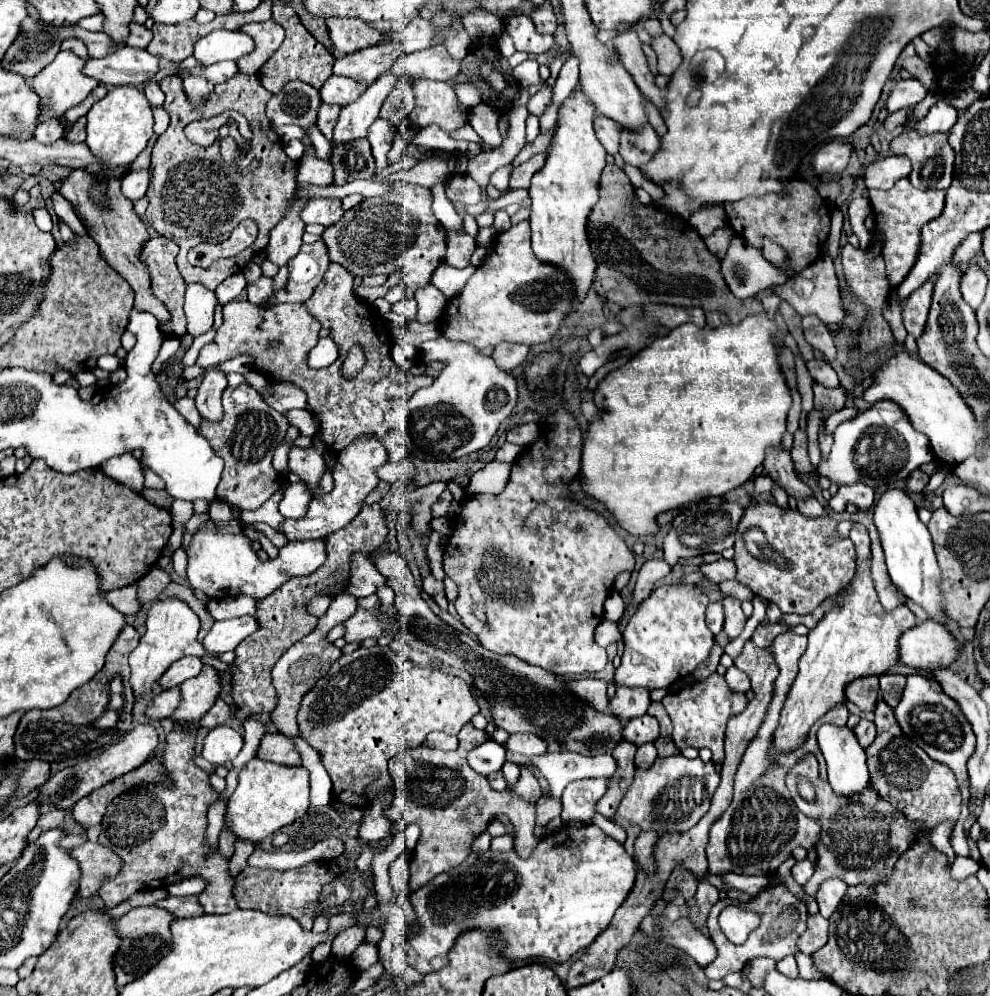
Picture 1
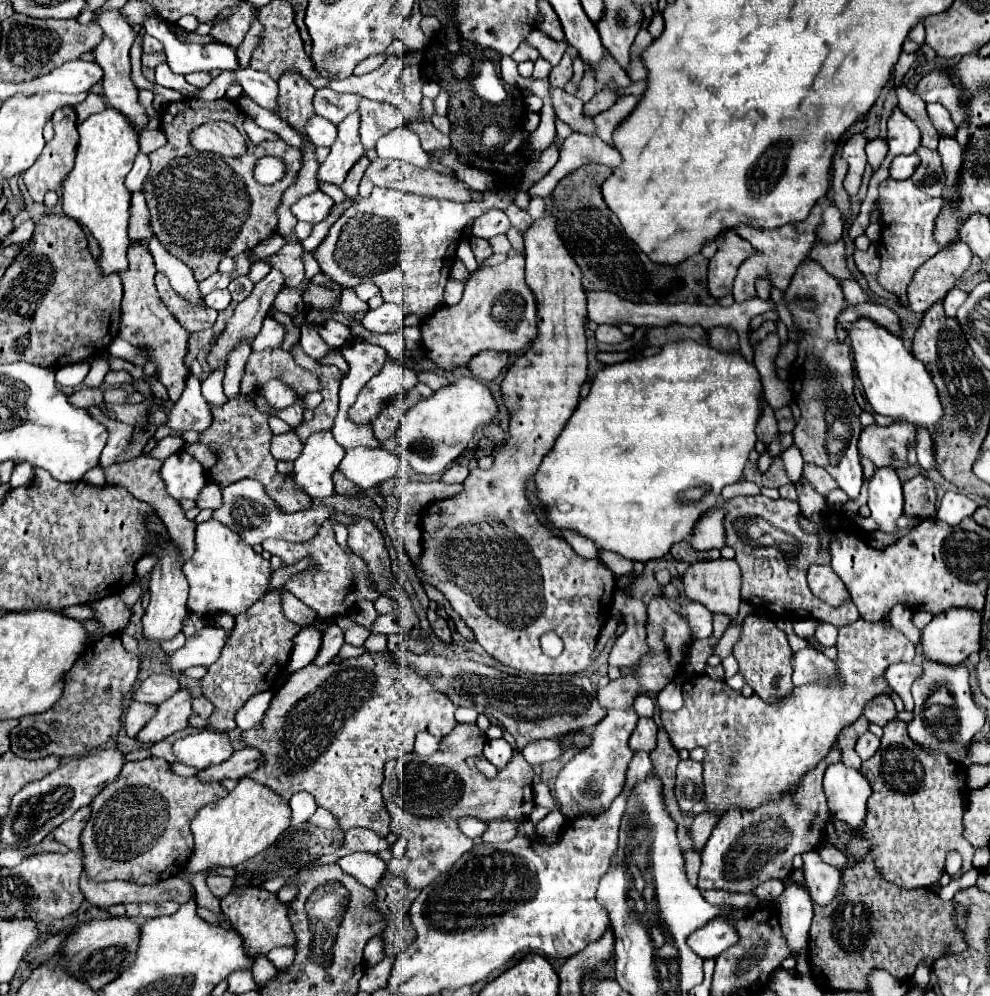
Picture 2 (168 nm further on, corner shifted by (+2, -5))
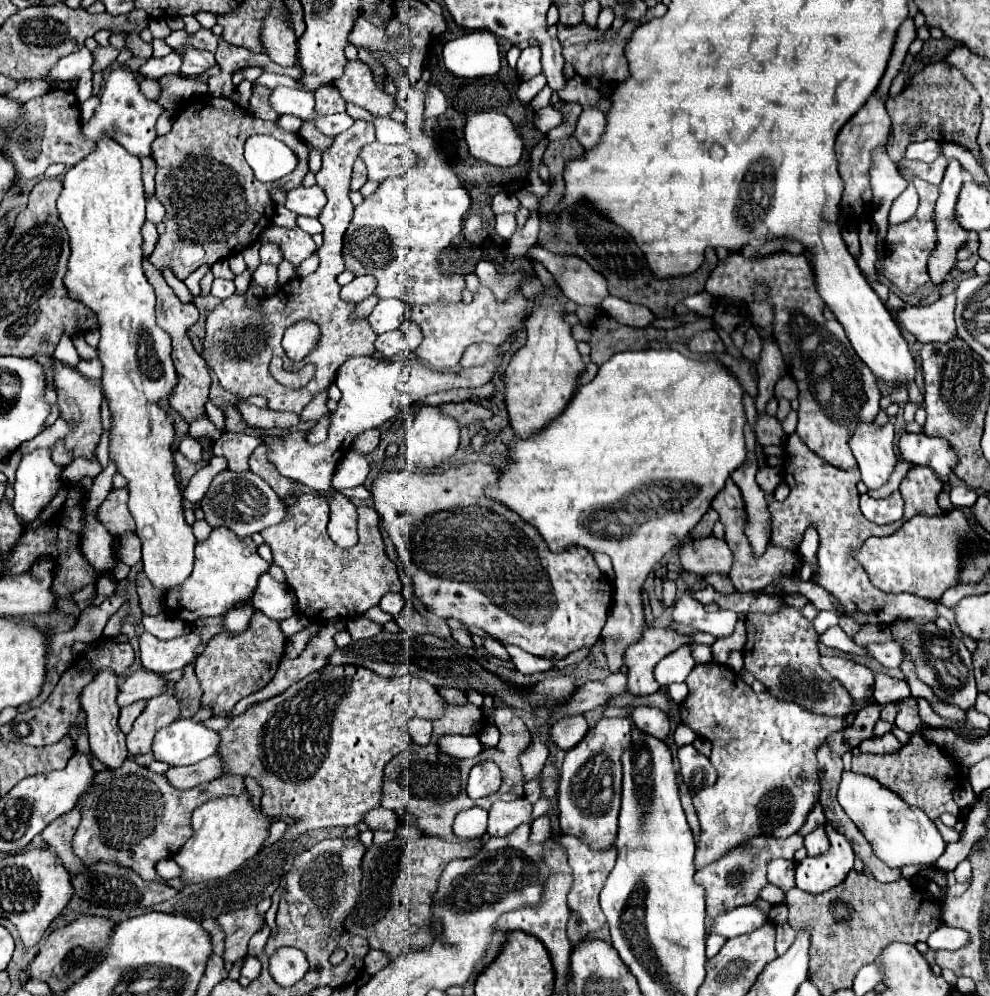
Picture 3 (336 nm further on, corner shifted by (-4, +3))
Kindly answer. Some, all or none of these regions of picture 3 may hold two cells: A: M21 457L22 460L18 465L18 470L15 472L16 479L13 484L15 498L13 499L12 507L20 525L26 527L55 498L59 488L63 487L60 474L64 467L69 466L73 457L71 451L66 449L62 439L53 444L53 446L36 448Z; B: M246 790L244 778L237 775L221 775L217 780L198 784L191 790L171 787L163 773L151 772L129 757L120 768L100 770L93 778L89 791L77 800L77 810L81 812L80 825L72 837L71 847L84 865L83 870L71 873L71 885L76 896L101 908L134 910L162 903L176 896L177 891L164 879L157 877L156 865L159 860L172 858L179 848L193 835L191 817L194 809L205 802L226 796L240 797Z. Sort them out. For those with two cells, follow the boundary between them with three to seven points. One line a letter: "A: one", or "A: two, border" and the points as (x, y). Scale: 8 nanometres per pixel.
A: two, border (52, 446), (52, 459), (63, 467)
B: two, border (84, 866), (94, 862), (116, 862), (144, 879), (157, 878)

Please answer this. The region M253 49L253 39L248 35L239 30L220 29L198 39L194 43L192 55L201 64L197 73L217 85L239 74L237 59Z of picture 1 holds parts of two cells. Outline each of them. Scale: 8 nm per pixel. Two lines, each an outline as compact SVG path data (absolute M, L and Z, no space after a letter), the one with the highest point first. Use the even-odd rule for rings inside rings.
M215 30L194 43L196 62L210 66L225 60L237 61L254 49L253 39L239 30Z
M225 60L210 66L200 67L197 69L197 73L217 85L233 79L240 72L236 61Z

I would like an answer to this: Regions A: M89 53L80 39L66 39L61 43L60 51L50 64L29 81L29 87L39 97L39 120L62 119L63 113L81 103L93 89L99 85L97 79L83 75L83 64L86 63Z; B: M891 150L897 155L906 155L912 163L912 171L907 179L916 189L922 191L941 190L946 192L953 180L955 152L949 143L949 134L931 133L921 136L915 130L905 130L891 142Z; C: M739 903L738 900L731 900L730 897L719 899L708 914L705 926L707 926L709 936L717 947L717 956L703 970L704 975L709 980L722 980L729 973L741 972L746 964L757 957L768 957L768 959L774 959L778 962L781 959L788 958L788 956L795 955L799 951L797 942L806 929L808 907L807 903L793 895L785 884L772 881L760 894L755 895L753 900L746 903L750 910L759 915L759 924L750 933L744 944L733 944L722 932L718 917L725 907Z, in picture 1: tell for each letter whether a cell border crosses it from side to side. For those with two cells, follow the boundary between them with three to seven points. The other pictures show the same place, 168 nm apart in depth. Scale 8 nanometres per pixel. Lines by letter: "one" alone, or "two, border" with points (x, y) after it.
A: two, border (60, 51), (65, 49), (71, 50), (85, 61)
B: one
C: one

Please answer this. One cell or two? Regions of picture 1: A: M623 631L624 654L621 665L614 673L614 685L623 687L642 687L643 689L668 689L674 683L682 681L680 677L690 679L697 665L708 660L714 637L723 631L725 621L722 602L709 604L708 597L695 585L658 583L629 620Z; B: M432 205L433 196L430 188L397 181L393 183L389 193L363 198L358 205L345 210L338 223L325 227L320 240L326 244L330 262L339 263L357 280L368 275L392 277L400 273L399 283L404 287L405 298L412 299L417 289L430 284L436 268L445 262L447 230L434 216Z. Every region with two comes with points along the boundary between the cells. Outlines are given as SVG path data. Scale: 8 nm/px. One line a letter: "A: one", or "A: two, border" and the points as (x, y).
A: two, border (708, 603), (704, 612), (704, 620), (707, 628), (714, 636)
B: one

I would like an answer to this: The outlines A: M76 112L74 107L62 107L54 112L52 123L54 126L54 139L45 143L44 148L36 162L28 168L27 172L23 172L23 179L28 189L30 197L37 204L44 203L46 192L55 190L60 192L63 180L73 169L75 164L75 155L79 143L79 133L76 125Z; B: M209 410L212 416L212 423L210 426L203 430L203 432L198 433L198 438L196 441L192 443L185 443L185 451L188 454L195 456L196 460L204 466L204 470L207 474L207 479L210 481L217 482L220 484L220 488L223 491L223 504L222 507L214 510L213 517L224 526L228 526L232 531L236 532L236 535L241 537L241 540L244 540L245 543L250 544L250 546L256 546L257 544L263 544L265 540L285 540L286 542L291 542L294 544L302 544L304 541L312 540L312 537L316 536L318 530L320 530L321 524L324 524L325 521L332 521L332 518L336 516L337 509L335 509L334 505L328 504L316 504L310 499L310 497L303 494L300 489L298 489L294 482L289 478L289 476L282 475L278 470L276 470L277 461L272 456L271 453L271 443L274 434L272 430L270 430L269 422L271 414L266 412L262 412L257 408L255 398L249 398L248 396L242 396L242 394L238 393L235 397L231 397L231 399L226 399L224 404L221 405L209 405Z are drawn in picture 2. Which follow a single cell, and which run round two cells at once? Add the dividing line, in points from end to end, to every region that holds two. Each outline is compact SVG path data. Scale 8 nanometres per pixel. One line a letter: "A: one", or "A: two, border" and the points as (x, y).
A: one
B: two, border (222, 489), (240, 479), (253, 478), (281, 511), (300, 511), (313, 503)

